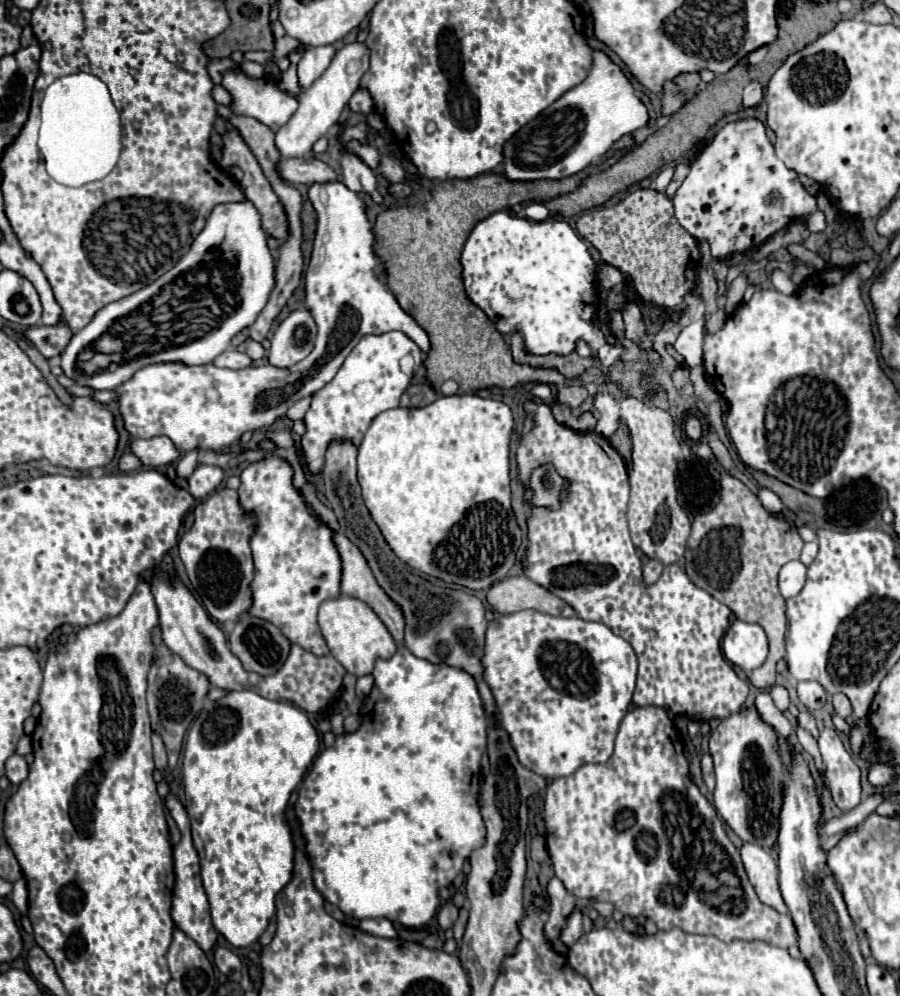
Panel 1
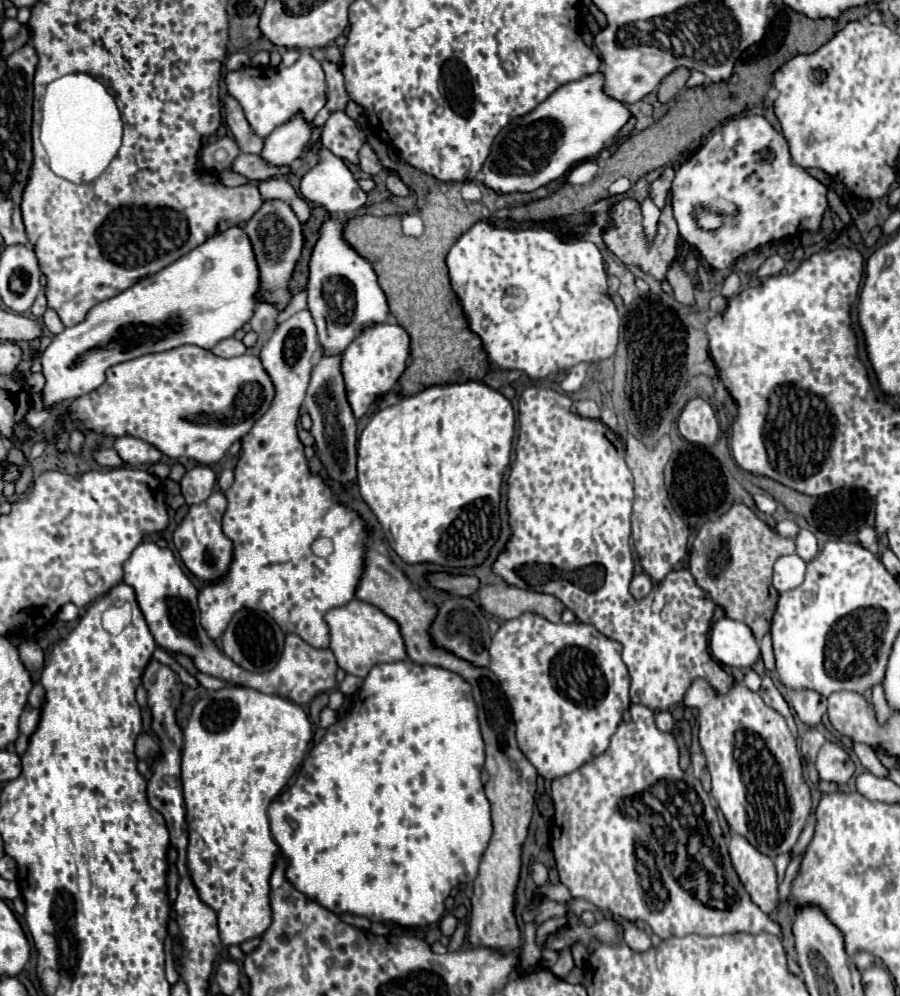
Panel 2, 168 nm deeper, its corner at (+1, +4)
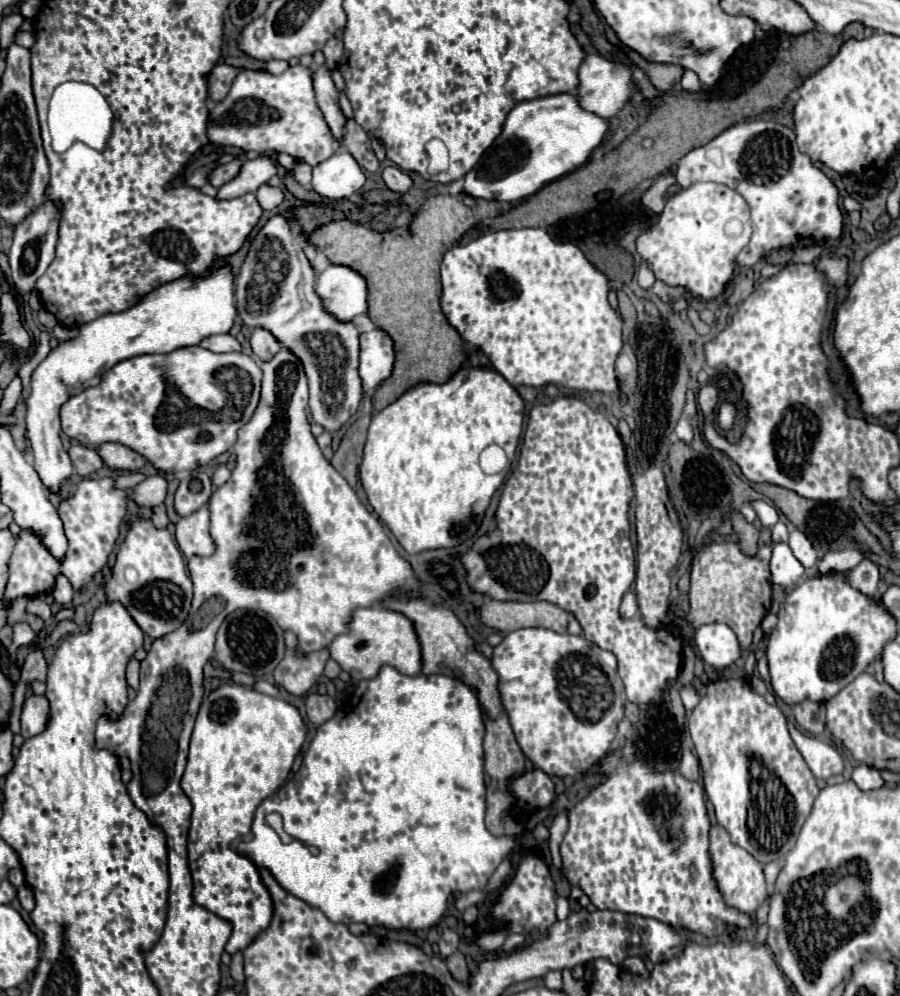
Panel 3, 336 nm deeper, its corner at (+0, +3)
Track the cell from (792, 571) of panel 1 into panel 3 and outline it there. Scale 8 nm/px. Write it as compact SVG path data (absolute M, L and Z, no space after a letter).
M772 544L772 558L770 558L770 570L772 570L772 582L780 584L784 588L794 586L804 576L804 566L794 558L788 544Z

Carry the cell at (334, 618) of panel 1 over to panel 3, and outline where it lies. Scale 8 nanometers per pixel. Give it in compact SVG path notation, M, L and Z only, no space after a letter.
M382 606L354 610L352 620L348 622L348 632L330 644L330 656L340 664L342 670L352 676L352 680L374 678L384 664L390 664L408 676L420 674L422 668L420 644L412 622L404 614Z

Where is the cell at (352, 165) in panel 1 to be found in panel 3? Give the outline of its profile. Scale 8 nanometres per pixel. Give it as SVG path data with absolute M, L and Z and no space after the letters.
M326 66L316 68L314 72L314 90L316 90L316 102L330 126L332 136L342 142L344 138L344 126L346 126L346 116L340 110L338 104L338 90L334 88L330 70Z

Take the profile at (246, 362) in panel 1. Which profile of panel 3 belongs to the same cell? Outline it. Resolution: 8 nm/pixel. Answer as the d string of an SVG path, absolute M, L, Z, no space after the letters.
M230 334L210 336L210 338L202 340L200 346L206 350L212 350L212 352L240 352L240 342Z

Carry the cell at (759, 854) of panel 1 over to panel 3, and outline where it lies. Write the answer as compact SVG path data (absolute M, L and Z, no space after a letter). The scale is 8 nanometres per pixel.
M712 826L710 830L710 854L714 860L714 878L718 880L718 888L726 896L726 904L738 908L746 914L756 914L760 904L768 896L768 884L764 880L764 868L754 856L750 856L744 848L730 842L728 832L722 826Z

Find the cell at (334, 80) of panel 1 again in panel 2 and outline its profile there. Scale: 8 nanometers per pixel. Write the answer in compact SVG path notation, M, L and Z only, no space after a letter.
M297 115L289 123L279 125L265 139L261 159L265 159L273 167L291 165L303 153L309 137L311 137L311 125L305 123L301 115Z

